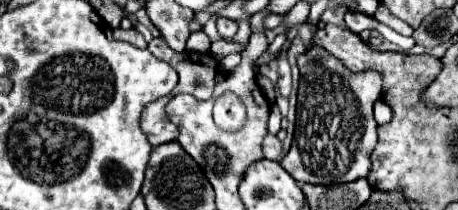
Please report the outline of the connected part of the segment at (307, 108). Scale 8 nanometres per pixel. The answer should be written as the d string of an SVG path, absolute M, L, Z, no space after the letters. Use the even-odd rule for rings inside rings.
M311 43L310 50L298 56L300 68L300 88L298 88L298 108L296 108L296 130L288 154L280 164L294 176L300 184L344 184L360 178L368 178L370 172L370 154L376 146L376 122L372 116L372 106L382 92L382 76L378 72L348 72L340 60L330 56L321 48Z

